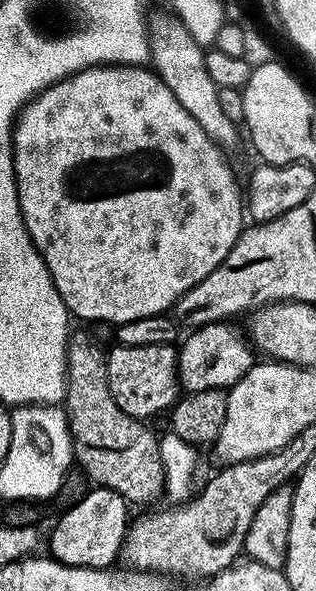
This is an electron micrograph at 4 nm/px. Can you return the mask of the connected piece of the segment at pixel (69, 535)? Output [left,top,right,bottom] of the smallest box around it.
[49,486,131,568]

